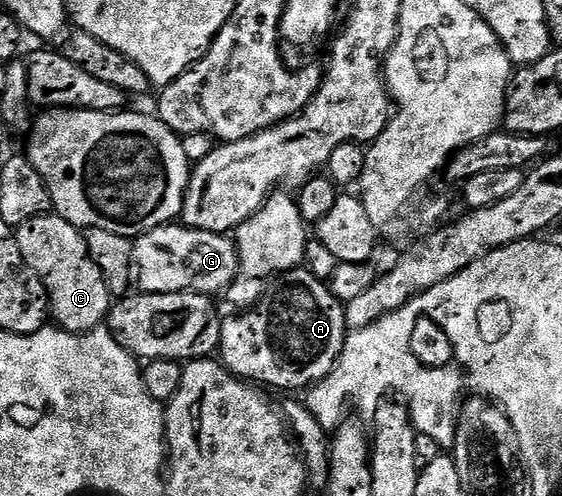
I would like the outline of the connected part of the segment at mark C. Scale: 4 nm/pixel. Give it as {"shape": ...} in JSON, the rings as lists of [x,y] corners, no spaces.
{"shape":[[[56,213],[40,215],[16,228],[23,261],[43,281],[49,294],[51,319],[63,331],[84,333],[98,330],[106,322],[111,296],[103,273],[89,256],[84,234]]]}

